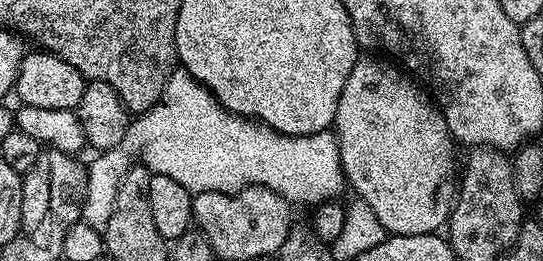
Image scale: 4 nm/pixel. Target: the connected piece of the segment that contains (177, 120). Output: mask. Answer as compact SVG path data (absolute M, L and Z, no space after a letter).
M175 67L174 72L168 78L168 82L164 86L164 90L160 94L160 98L142 115L131 119L130 125L126 128L124 138L118 143L117 148L109 148L106 152L98 152L95 155L94 161L89 161L86 169L86 197L82 203L82 218L88 226L104 230L108 226L108 218L112 218L112 210L116 206L116 190L120 186L120 182L124 178L124 174L128 174L128 170L133 168L135 163L141 161L151 173L159 176L167 176L176 182L180 182L180 186L184 186L192 194L200 192L238 192L242 188L249 188L251 184L272 190L276 194L280 194L287 202L298 204L311 204L317 206L327 200L332 200L341 197L342 187L347 187L348 181L346 175L342 172L342 163L340 162L340 150L338 149L338 137L334 135L333 131L327 130L324 132L317 132L311 136L285 136L276 130L272 130L267 124L256 120L251 120L245 116L234 116L230 111L222 105L222 103L210 93L208 89L196 78L192 78L192 74L188 74L185 68Z

